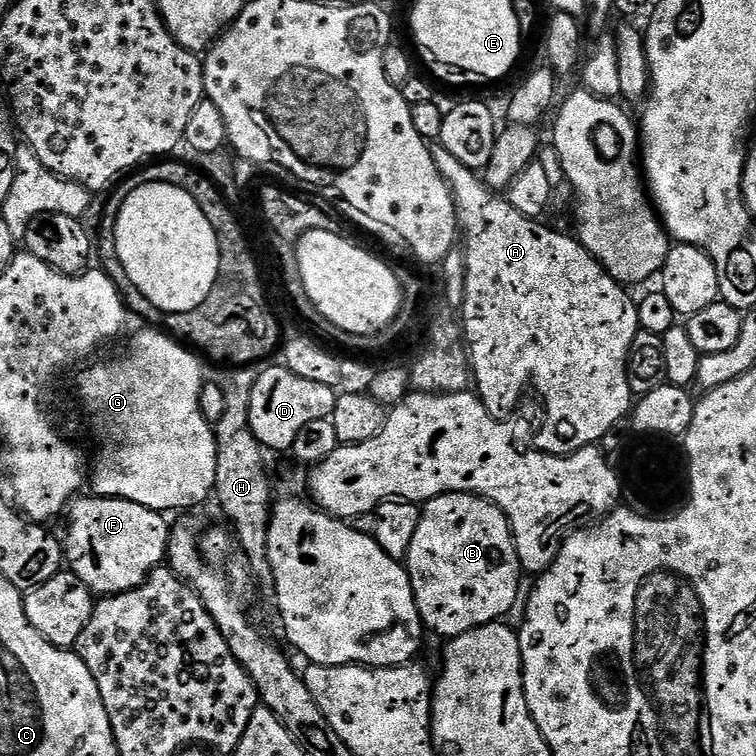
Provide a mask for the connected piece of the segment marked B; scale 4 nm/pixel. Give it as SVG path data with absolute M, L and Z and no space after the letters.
M447 492L423 505L406 567L425 629L443 638L503 621L522 590L520 555L508 516L497 504L468 492Z

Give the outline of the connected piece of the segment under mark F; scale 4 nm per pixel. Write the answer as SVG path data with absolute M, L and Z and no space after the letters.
M80 494L73 499L70 507L67 509L66 517L68 516L68 537L63 537L62 551L67 567L70 571L84 583L89 590L91 590L97 597L103 598L105 596L117 596L123 592L134 590L138 586L142 586L142 582L150 575L154 569L161 567L165 563L168 555L168 537L170 535L170 524L165 513L155 512L146 506L138 506L138 502L130 502L129 500L119 500L116 496L98 496L95 494Z

